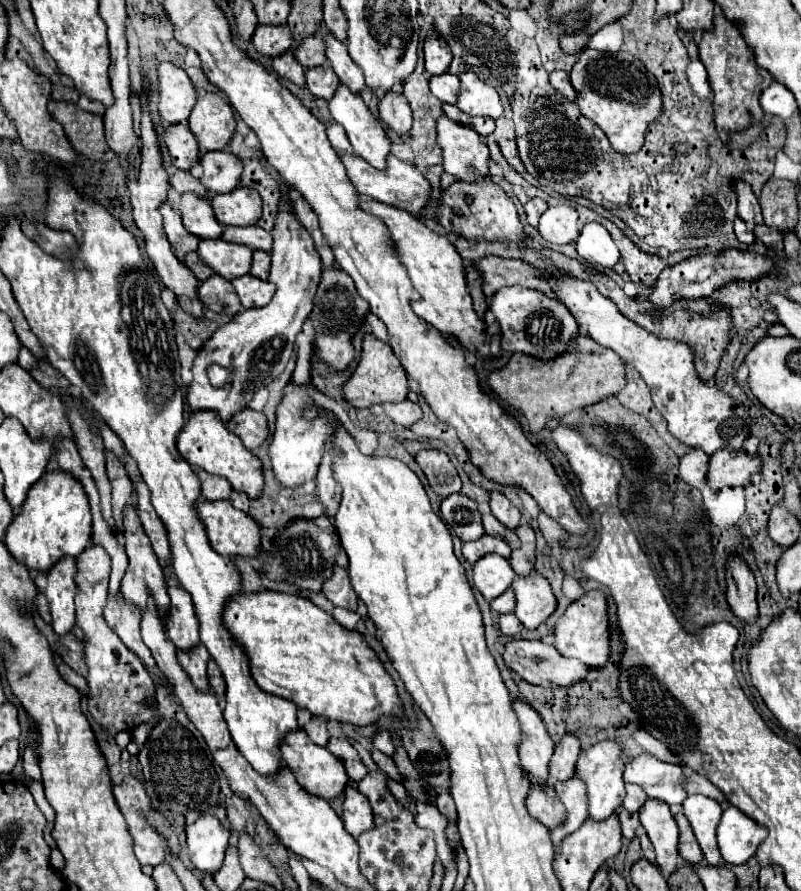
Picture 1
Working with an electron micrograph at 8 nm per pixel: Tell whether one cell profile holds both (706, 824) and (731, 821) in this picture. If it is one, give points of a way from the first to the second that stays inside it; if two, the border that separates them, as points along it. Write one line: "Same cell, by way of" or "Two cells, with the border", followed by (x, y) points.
Two cells, with the border (722, 864), (721, 854), (719, 853), (718, 843), (716, 840), (716, 828), (720, 823), (724, 806)

